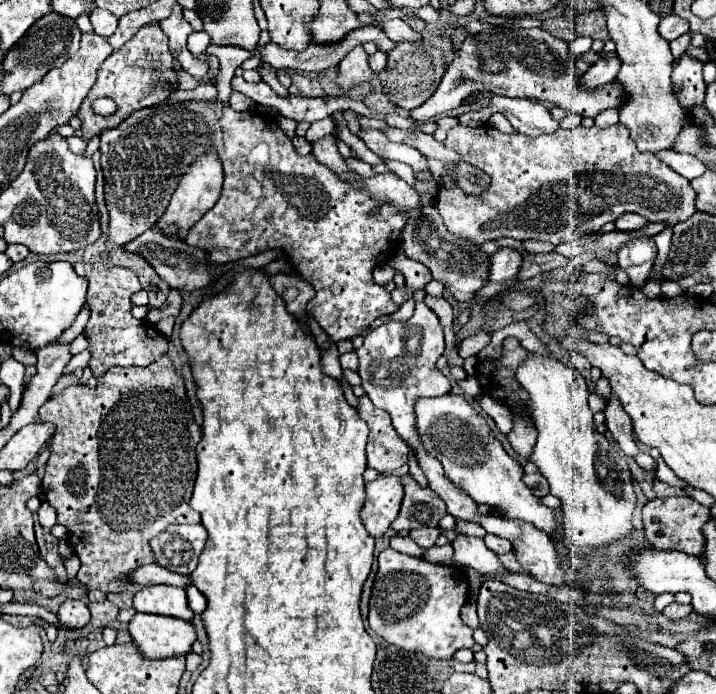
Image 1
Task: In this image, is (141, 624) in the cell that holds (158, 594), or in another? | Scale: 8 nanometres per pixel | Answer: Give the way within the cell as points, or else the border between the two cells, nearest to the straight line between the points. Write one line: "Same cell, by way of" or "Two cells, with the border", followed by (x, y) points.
Two cells, with the border (137, 612), (176, 617), (177, 619), (182, 619), (191, 622)

